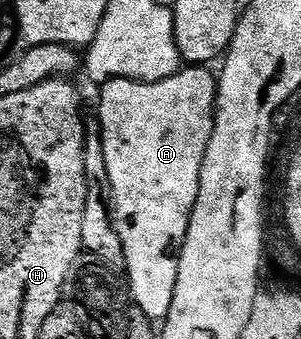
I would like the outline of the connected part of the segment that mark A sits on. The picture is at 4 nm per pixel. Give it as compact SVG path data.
M185 66L174 76L163 78L159 82L139 82L138 80L106 80L101 88L101 141L103 142L103 158L107 162L107 178L109 179L109 194L111 197L111 215L113 225L119 234L119 242L123 242L123 254L125 255L124 275L127 277L127 287L133 301L154 322L164 321L165 316L171 310L171 298L175 298L175 282L177 281L177 257L181 255L181 247L185 245L189 219L193 213L193 207L199 194L199 178L203 158L207 154L207 146L211 142L213 133L213 110L217 102L218 77L209 73L205 66Z

